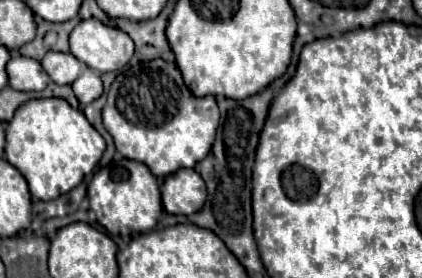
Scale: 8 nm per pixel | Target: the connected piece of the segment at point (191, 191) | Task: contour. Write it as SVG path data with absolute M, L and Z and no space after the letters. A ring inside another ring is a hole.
M177 170L165 178L161 186L163 208L169 214L195 214L203 208L207 198L207 188L203 178L195 170Z

